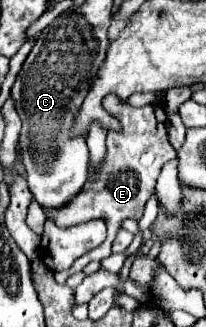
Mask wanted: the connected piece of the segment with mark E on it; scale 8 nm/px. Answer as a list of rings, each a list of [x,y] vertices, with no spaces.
[[[165,92],[157,93],[156,103],[140,107],[128,107],[124,101],[120,101],[116,95],[106,95],[102,105],[104,109],[120,121],[120,131],[108,131],[106,137],[106,157],[102,163],[96,167],[96,179],[86,181],[84,189],[74,195],[66,205],[46,211],[46,217],[52,219],[58,227],[60,225],[78,225],[82,221],[90,219],[104,219],[107,226],[107,237],[105,241],[96,249],[85,253],[78,258],[70,269],[61,272],[55,272],[54,278],[58,284],[64,285],[66,279],[81,272],[92,261],[98,261],[109,257],[112,253],[111,247],[116,233],[122,227],[124,219],[142,219],[144,205],[154,193],[154,183],[162,171],[162,167],[176,157],[174,147],[168,141],[166,127],[160,127],[162,121],[162,111],[158,111],[156,119],[156,109],[160,109],[160,101],[164,99]]]

